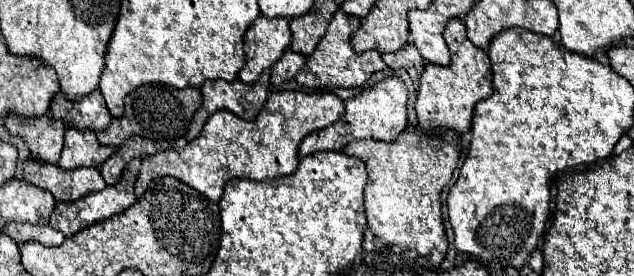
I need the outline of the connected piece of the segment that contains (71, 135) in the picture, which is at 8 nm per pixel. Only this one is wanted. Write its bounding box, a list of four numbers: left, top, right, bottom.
[59,129,117,171]

